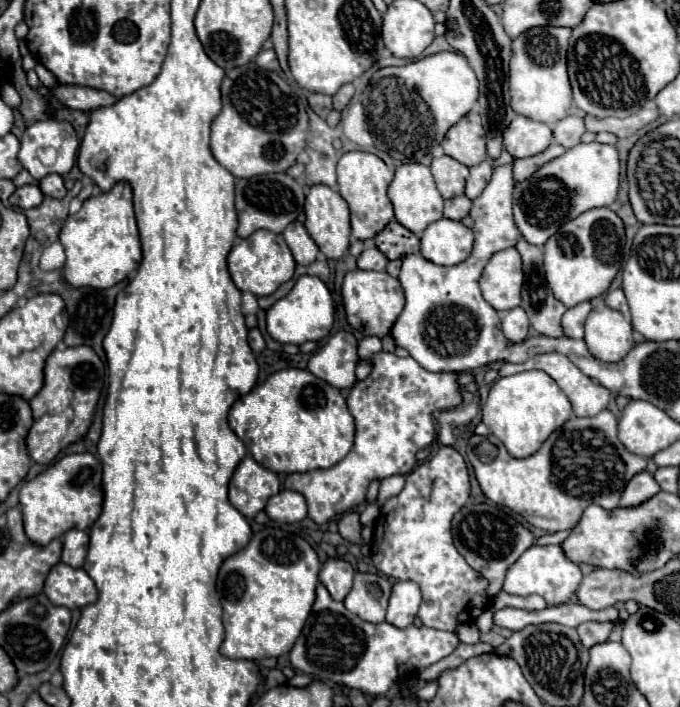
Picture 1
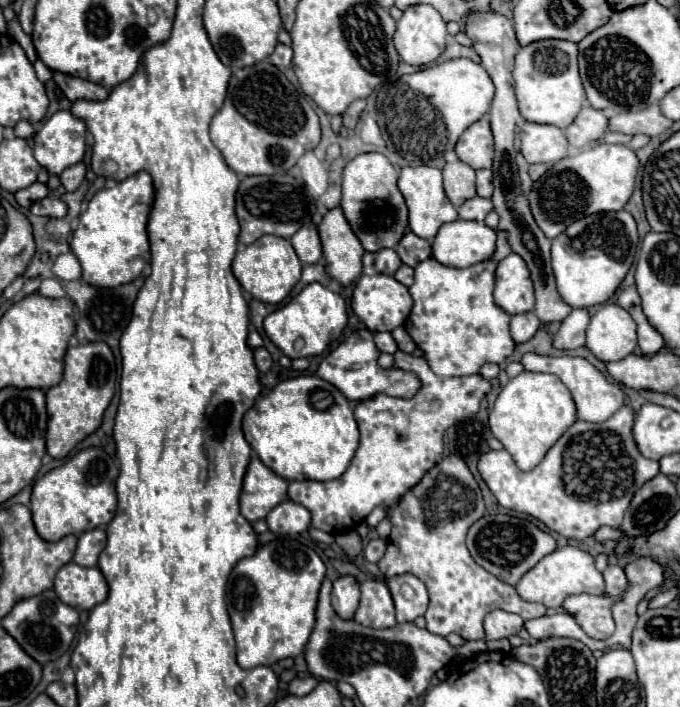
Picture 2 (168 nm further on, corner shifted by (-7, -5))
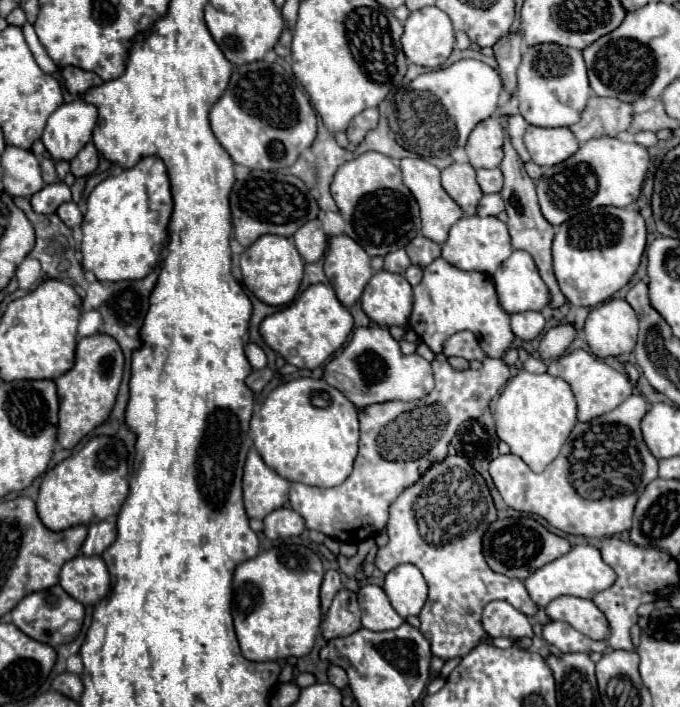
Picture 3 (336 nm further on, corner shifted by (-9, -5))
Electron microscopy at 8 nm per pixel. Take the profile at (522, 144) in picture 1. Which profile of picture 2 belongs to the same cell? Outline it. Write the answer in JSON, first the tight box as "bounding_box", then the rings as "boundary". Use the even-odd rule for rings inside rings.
{"bounding_box":[521,122,569,164],"boundary":[[[525,122],[521,128],[521,154],[529,164],[557,162],[569,154],[569,142],[557,126]]]}

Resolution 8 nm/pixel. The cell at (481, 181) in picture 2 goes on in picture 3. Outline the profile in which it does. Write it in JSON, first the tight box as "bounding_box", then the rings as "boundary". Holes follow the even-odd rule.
{"bounding_box":[477,168,503,194],"boundary":[[[493,168],[493,170],[477,170],[477,182],[481,184],[483,194],[499,192],[501,190],[501,184],[503,184],[501,170],[499,168]]]}

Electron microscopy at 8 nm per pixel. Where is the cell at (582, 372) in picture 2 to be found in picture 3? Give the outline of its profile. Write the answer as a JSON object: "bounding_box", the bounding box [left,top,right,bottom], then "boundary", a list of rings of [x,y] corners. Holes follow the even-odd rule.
{"bounding_box":[547,350,633,422],"boundary":[[[573,350],[557,360],[551,360],[547,366],[547,372],[551,376],[559,376],[563,378],[577,400],[577,420],[579,422],[589,422],[597,416],[603,416],[605,412],[611,412],[613,408],[617,408],[617,404],[621,404],[623,400],[627,400],[633,394],[633,386],[629,384],[627,376],[613,370],[611,366],[607,366],[605,362],[601,362],[599,358],[595,358],[593,354],[585,352],[585,350]]]}

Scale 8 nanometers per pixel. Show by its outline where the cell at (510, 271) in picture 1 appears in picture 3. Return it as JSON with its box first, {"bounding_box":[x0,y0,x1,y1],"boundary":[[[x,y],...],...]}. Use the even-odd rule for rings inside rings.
{"bounding_box":[493,250,549,314],"boundary":[[[515,250],[493,274],[499,304],[507,314],[543,310],[549,304],[549,292],[541,280],[529,252]]]}

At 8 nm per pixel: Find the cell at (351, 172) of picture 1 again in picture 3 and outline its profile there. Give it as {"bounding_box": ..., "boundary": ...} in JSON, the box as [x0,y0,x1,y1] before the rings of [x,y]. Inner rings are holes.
{"bounding_box":[331,152,421,256],"boundary":[[[365,152],[361,156],[357,156],[351,162],[345,162],[331,184],[331,194],[339,206],[339,212],[345,220],[345,234],[349,238],[353,238],[359,246],[363,246],[363,250],[369,256],[385,256],[397,248],[405,248],[421,230],[421,220],[419,220],[419,206],[413,198],[413,194],[409,192],[409,188],[403,184],[401,180],[401,170],[399,164],[379,152]]]}

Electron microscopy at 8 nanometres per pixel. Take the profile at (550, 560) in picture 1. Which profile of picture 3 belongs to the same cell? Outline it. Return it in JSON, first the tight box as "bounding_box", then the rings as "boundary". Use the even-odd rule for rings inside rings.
{"bounding_box":[525,546,617,608],"boundary":[[[573,546],[565,556],[541,566],[539,570],[535,570],[527,580],[525,580],[525,588],[531,596],[531,600],[545,608],[549,602],[553,602],[559,596],[579,596],[579,598],[593,598],[597,592],[607,590],[613,582],[615,582],[617,574],[613,572],[613,568],[609,568],[603,560],[601,554],[595,546]]]}

